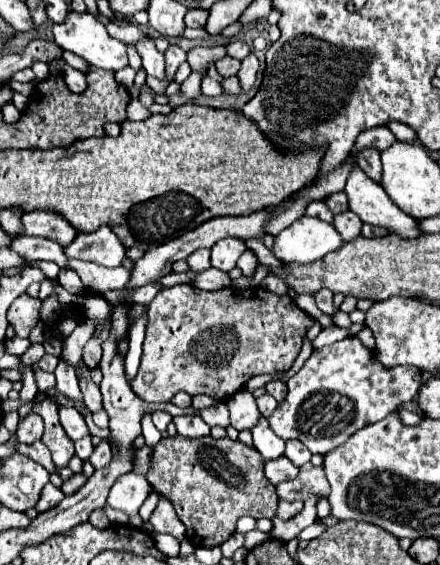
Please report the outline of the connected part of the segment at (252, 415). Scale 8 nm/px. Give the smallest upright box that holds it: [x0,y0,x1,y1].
[227,390,261,432]

